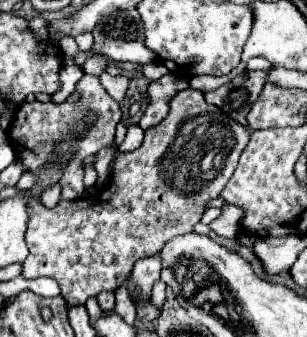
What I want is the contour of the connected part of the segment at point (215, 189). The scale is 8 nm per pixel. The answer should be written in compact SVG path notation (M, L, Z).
M185 88L177 92L169 102L169 114L157 126L145 130L143 144L137 150L115 156L113 172L103 192L71 202L61 200L55 208L45 208L37 198L27 200L29 228L25 232L25 242L29 256L23 260L21 276L55 278L69 306L85 304L87 298L97 296L103 290L115 292L121 284L125 284L139 258L153 256L167 240L193 232L193 226L201 220L207 202L217 198L231 178L249 136L251 134L241 124L231 120L217 106L207 104L201 90Z

